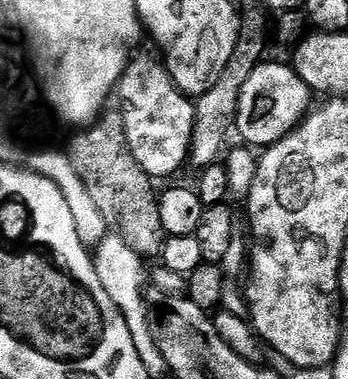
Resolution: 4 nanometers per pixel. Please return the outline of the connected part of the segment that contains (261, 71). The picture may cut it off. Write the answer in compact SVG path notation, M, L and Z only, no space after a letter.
M265 60L250 72L250 80L242 88L242 100L238 100L238 112L234 127L249 147L267 148L280 142L287 134L296 129L309 113L308 101L314 98L313 91L297 76L291 65Z

